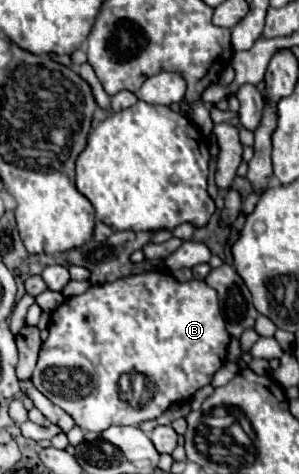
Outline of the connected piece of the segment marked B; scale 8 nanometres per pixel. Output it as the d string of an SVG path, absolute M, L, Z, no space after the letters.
M144 272L144 274L132 274L126 278L120 278L116 282L108 282L108 284L100 284L100 286L90 286L90 290L86 290L80 296L72 296L68 298L62 306L58 306L52 316L50 316L50 326L48 326L48 338L44 340L42 348L40 348L40 356L38 356L38 364L36 370L32 374L32 384L56 406L60 406L62 410L66 410L74 422L90 432L102 432L110 426L138 426L144 420L154 420L160 414L164 414L164 410L168 410L172 404L182 402L182 400L190 400L200 388L208 386L212 382L212 376L216 374L216 370L224 364L226 360L226 346L230 342L230 334L224 326L224 318L220 314L220 306L218 306L218 296L216 290L212 290L210 286L206 286L202 280L190 280L190 282L176 282L170 274L166 272Z

